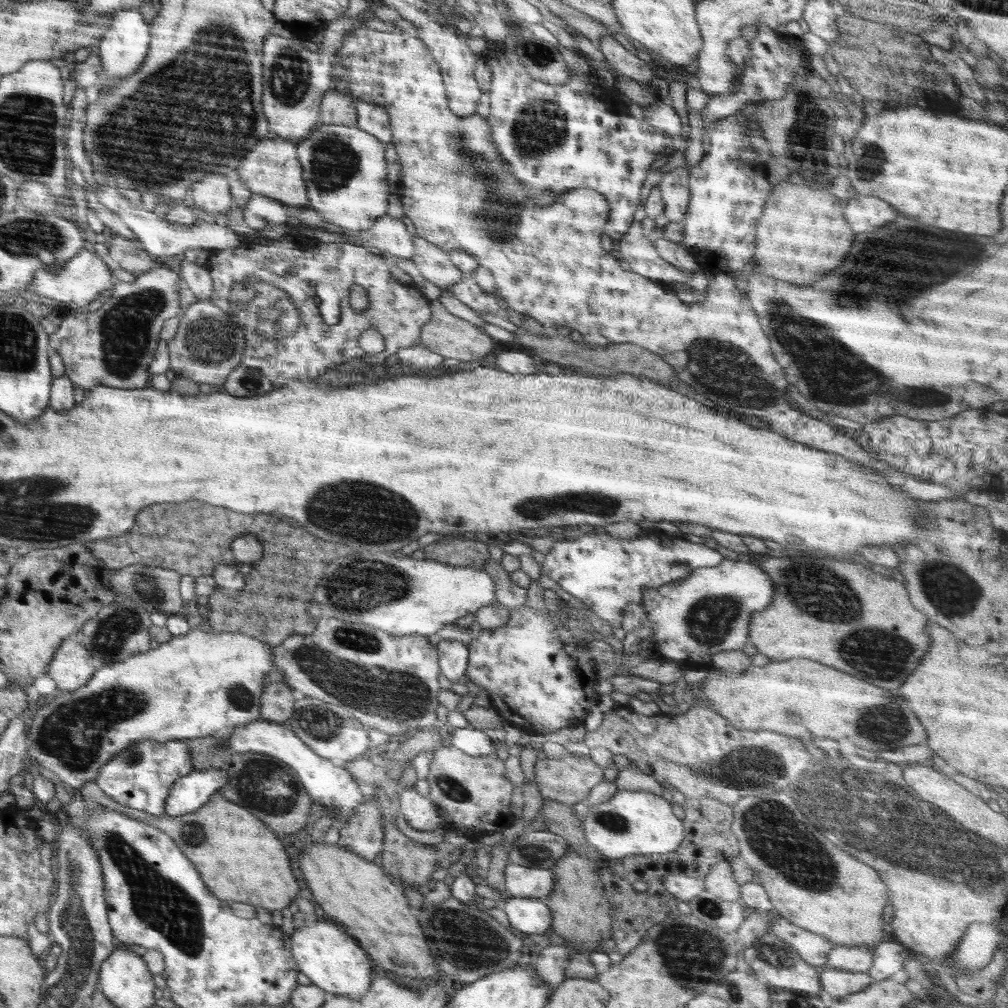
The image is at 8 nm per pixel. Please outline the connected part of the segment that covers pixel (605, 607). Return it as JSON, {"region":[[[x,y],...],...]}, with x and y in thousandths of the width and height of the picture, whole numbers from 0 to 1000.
{"region":[[[587,530],[553,538],[542,548],[536,569],[549,575],[560,587],[581,599],[593,613],[615,625],[619,602],[639,595],[639,585],[682,573],[687,565],[708,563],[716,559],[716,550],[683,536],[667,536],[655,532],[639,534],[605,534],[603,530]]]}

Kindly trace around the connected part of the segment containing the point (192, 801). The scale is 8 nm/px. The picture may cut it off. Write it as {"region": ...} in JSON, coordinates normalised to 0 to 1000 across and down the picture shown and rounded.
{"region":[[[191,764],[172,778],[163,807],[167,810],[179,810],[196,804],[220,778],[224,778],[223,764]]]}

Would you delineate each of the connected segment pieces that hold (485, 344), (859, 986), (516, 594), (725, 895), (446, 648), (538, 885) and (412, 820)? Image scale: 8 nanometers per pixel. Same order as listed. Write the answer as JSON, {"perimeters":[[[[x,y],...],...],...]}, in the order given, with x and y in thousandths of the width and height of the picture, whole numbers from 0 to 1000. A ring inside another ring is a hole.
{"perimeters":[[[[436,298],[427,299],[428,314],[420,323],[417,338],[427,348],[443,355],[454,356],[460,363],[470,362],[478,355],[483,355],[490,343],[488,336],[482,332],[479,325],[469,322],[442,308]]],[[[822,960],[813,963],[814,979],[828,991],[840,989],[862,979],[866,970],[859,965]]],[[[484,556],[480,566],[486,569],[490,576],[490,585],[492,585],[492,597],[499,599],[506,605],[521,601],[523,597],[523,583],[517,583],[506,576],[506,569],[499,564],[497,560],[489,556]]],[[[723,854],[711,855],[696,874],[699,883],[709,887],[712,891],[723,894],[734,893],[735,879],[728,871]]],[[[440,634],[435,638],[434,646],[438,668],[449,677],[454,675],[464,661],[464,640],[450,634]]],[[[504,856],[501,878],[508,890],[542,893],[549,884],[551,869],[547,862]]],[[[413,781],[397,786],[397,802],[403,815],[413,823],[431,823],[440,818],[440,810],[426,791],[420,791]]]]}

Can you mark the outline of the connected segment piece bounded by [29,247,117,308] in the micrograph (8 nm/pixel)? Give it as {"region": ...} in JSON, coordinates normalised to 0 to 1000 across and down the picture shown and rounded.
{"region":[[[86,245],[77,253],[71,255],[60,268],[36,268],[34,279],[31,280],[29,289],[40,294],[58,298],[63,306],[87,304],[93,297],[105,293],[113,286],[116,278],[111,275],[108,266],[107,260],[105,261],[104,257],[99,257],[90,245]]]}

